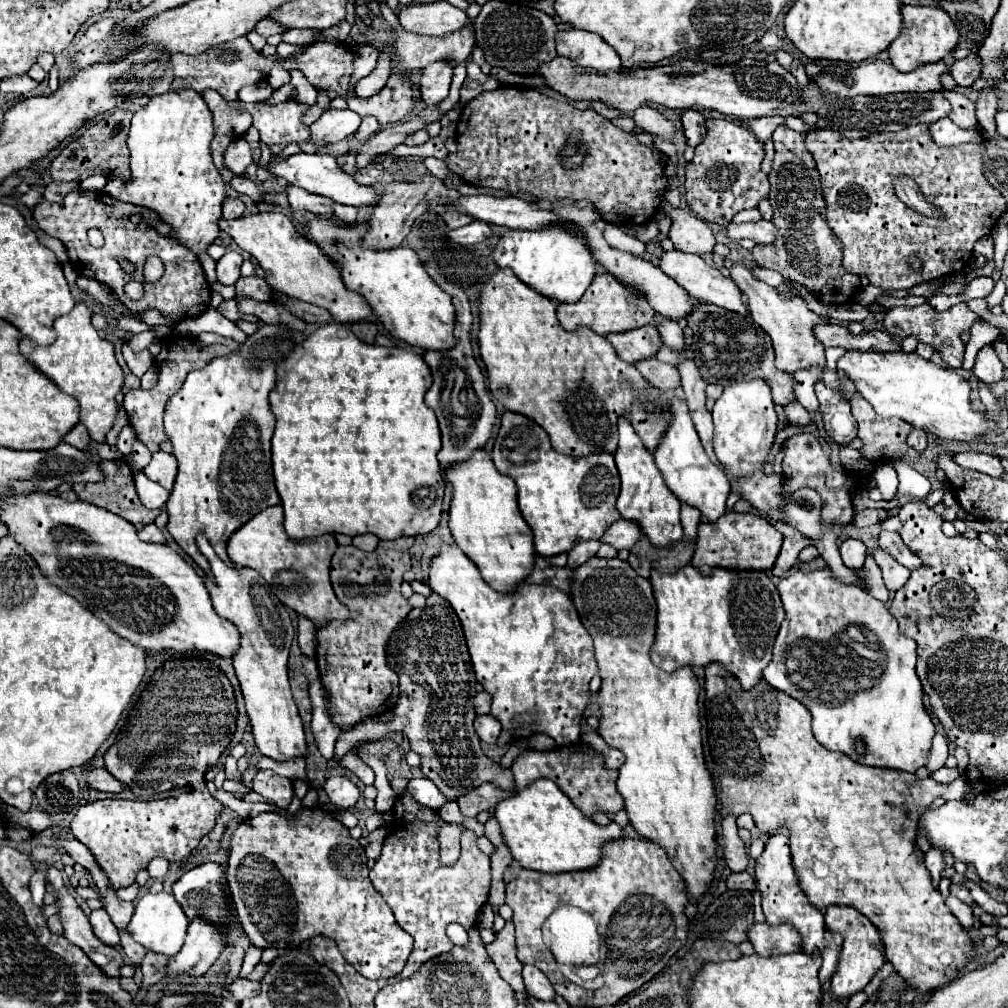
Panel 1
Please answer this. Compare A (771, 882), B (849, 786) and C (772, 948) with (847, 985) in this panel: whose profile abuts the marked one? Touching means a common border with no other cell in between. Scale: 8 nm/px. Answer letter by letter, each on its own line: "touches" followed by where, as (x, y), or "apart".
A: touches (841, 944)
B: touches (870, 922)
C: apart

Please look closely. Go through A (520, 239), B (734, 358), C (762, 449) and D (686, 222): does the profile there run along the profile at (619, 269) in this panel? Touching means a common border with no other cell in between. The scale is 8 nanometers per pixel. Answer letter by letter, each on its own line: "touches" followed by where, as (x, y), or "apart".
A: touches (589, 246)
B: touches (690, 310)
C: apart
D: apart

